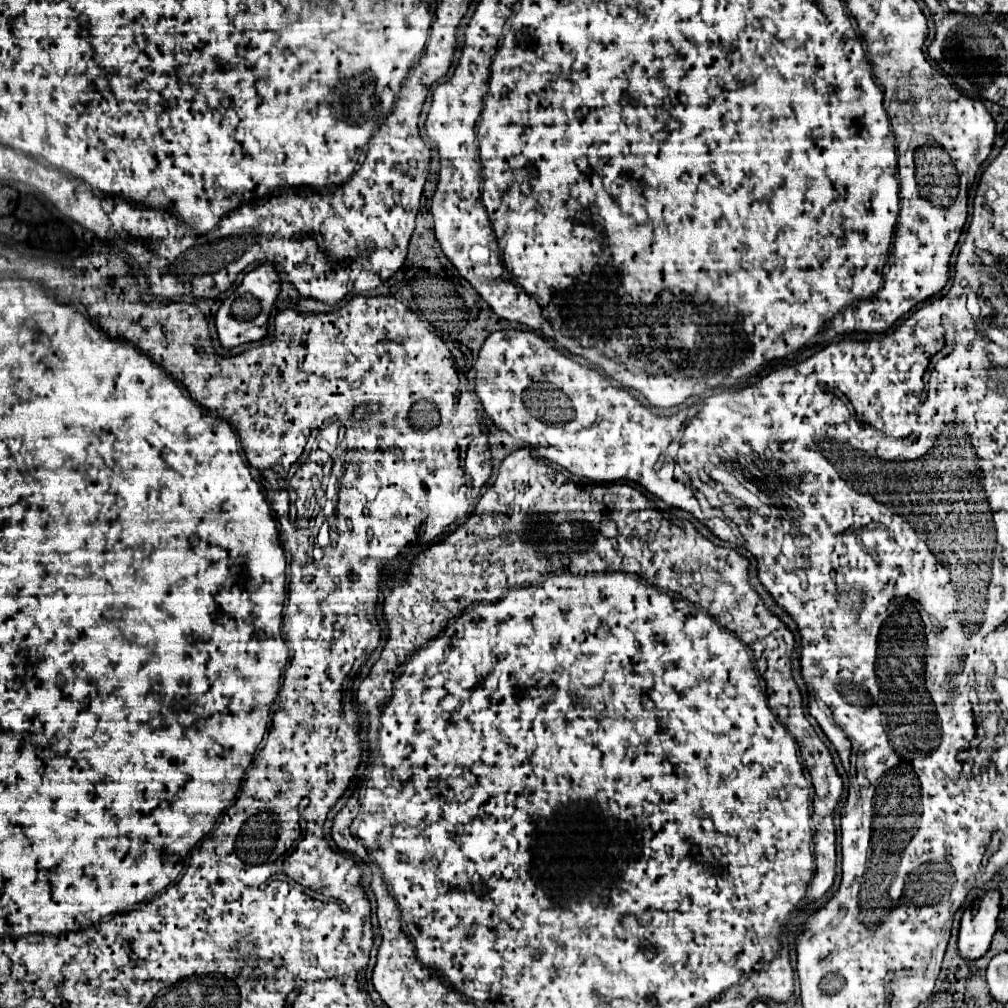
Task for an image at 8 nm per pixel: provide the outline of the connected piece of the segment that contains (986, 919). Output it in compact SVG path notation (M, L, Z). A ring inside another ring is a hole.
M986 892L970 908L966 908L960 926L958 952L962 960L974 962L982 958L996 932L996 918L1000 912L1000 892Z

